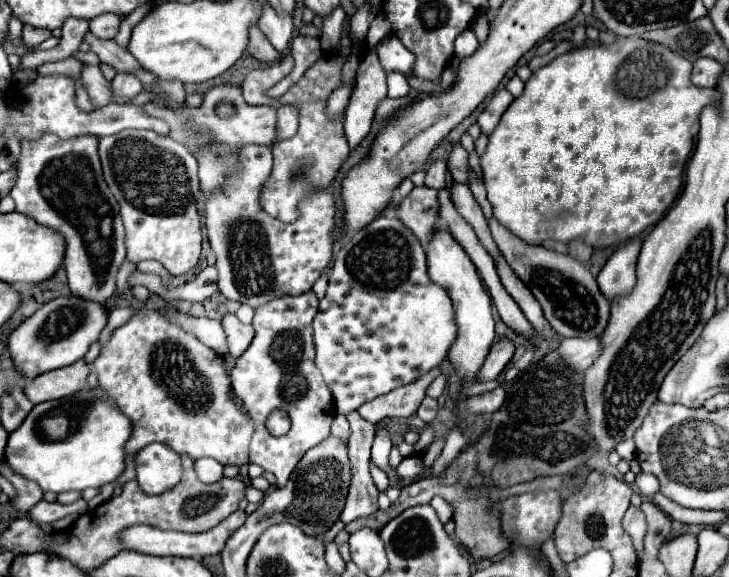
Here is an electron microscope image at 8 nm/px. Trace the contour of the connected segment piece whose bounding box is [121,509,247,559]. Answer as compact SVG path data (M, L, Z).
M237 509L233 515L229 515L229 519L225 519L223 523L219 523L217 527L197 533L197 535L189 535L189 533L177 533L177 531L161 531L161 529L153 529L149 525L135 525L129 527L121 533L121 541L123 545L131 551L137 553L147 553L147 555L173 555L173 557L193 557L193 559L203 559L207 555L217 555L223 551L225 541L231 537L231 533L235 529L239 529L247 519L247 513Z

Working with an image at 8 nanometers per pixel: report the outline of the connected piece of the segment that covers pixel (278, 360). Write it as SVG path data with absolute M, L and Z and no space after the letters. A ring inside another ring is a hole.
M313 291L309 293L301 293L301 295L283 295L281 299L271 299L269 303L261 305L255 309L255 317L253 317L253 327L255 327L255 339L249 345L249 349L237 359L233 371L231 371L231 383L233 383L233 391L235 395L243 401L245 409L249 411L253 423L255 423L255 433L251 437L251 447L249 447L249 461L263 467L265 471L271 471L277 477L277 487L283 487L291 475L291 471L295 469L295 465L299 463L299 459L317 443L321 443L323 439L329 437L331 431L331 423L333 423L333 395L329 391L329 387L325 385L325 381L321 379L321 371L315 365L315 343L313 343L313 317L317 313L317 297ZM287 395L295 395L291 401L287 401ZM277 407L283 407L291 419L291 429L289 433L285 433L283 437L273 437L267 427L265 421L269 417L271 411L275 411Z

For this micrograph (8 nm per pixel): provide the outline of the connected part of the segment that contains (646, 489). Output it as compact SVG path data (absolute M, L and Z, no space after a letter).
M639 473L639 475L637 475L637 479L635 479L635 487L639 489L639 493L641 493L641 495L651 497L651 495L659 489L659 481L657 481L653 475Z

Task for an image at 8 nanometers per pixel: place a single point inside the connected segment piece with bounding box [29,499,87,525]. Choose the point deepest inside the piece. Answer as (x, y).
(42, 512)

